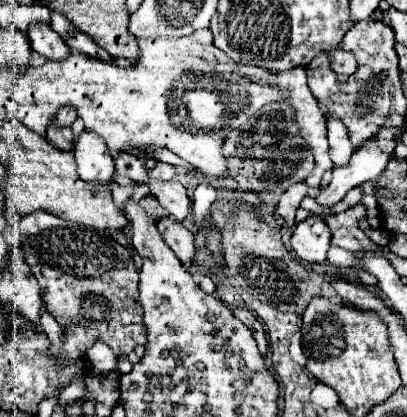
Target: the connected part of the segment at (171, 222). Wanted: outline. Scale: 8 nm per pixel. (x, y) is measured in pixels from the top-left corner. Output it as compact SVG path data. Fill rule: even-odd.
M167 216L157 222L157 228L165 240L165 244L177 254L181 262L193 262L195 258L195 246L193 246L193 234L181 226L175 218Z

